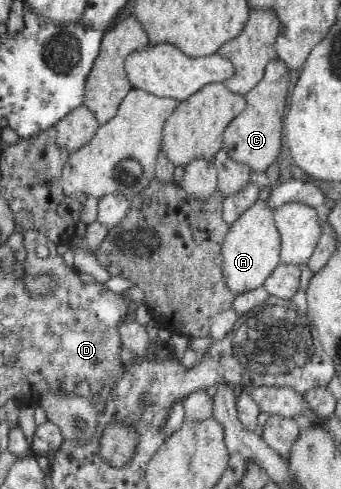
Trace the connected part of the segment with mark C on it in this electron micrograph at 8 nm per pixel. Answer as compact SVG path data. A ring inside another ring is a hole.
M274 57L265 68L261 82L245 95L246 105L227 126L222 138L224 148L231 160L243 163L255 172L265 172L269 166L280 160L283 108L287 104L287 94L291 86L290 69Z

